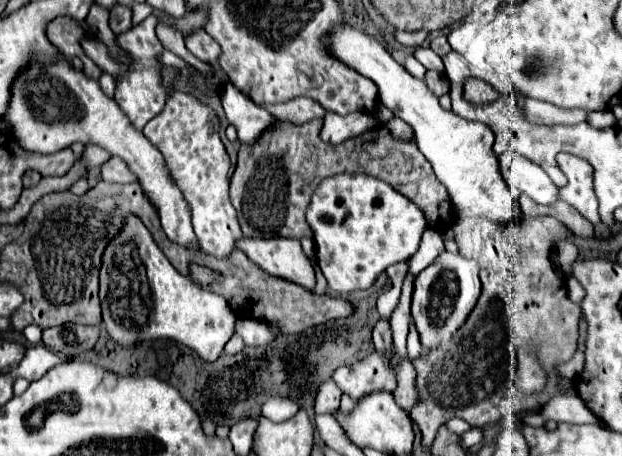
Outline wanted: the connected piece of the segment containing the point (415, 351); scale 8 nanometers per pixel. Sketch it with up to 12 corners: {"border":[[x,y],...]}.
{"border":[[411,322],[407,336],[407,358],[421,356],[419,334]]}

